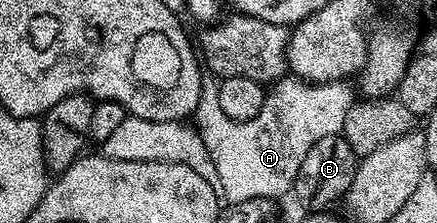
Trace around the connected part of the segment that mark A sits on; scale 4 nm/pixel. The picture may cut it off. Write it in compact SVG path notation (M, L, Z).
M210 73L204 74L193 127L198 131L199 139L205 141L207 155L213 157L214 178L222 198L232 204L253 197L275 199L279 195L286 196L297 177L297 169L301 169L301 161L305 161L305 153L309 153L321 137L342 132L345 113L353 102L347 86L343 81L306 83L304 79L283 77L267 91L267 100L261 105L257 117L235 123L225 117L221 109L217 79Z

